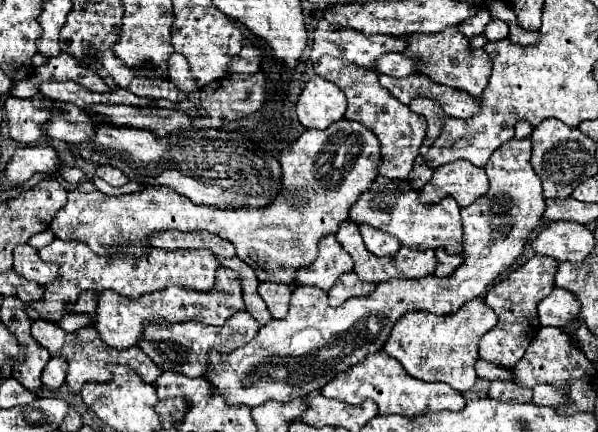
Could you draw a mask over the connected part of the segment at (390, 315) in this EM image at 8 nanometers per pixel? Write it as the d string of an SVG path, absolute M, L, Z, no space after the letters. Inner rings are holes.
M512 138L494 150L484 166L490 188L470 206L462 208L464 222L464 264L450 278L424 276L416 280L390 280L376 286L368 296L350 298L346 304L332 308L328 296L316 286L296 286L290 298L290 310L282 320L270 320L258 334L242 348L230 354L208 354L206 380L212 384L226 404L260 406L268 400L280 404L304 398L322 390L344 368L354 366L368 354L382 350L392 326L406 312L426 310L432 314L454 314L468 300L478 298L520 254L526 238L540 228L544 212L542 182L530 164L530 138ZM520 212L520 214L516 214ZM500 224L512 224L508 236L498 232Z

